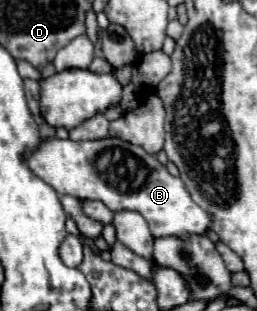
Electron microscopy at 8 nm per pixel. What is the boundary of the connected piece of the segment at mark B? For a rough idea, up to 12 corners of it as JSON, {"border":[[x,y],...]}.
{"border":[[120,138],[44,140],[60,196],[136,210],[154,238],[206,234],[180,176]]}

